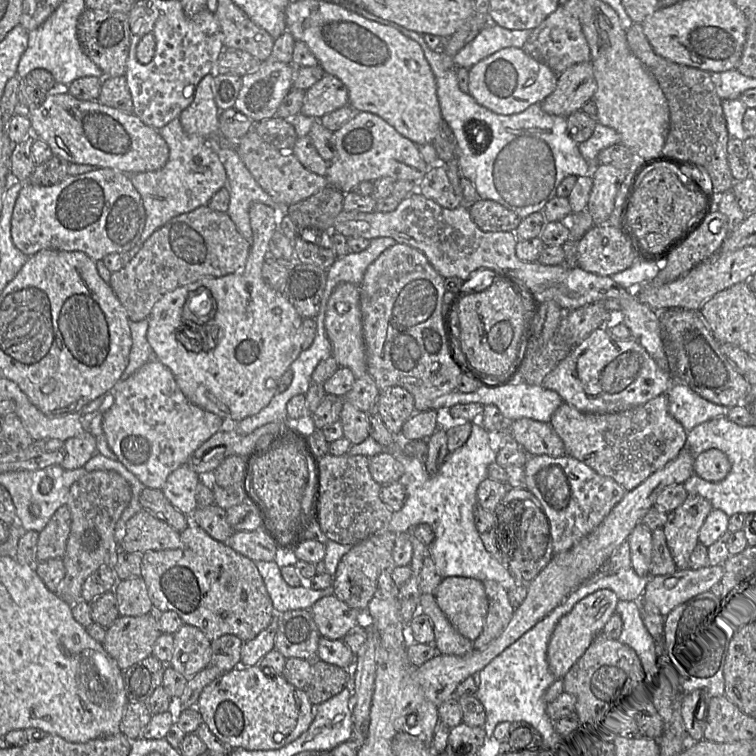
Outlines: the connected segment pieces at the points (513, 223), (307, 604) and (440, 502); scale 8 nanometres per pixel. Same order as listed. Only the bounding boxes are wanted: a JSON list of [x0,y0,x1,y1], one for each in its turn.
[[468,199,522,232],[255,561,334,614],[346,421,518,591]]

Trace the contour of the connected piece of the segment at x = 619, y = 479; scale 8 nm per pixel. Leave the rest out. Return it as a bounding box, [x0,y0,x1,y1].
[549,393,687,491]

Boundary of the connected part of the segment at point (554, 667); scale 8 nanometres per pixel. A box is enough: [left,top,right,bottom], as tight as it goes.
[547,590,619,679]

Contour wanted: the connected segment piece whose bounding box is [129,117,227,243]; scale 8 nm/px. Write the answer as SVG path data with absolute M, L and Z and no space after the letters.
M175 118L158 130L169 147L169 158L166 165L156 171L130 174L130 179L141 196L146 212L146 222L140 239L137 243L145 243L146 240L160 227L164 226L174 217L188 213L198 207L209 204L213 195L222 187L227 187L227 173L219 156L216 146L204 139L184 131L180 118Z

